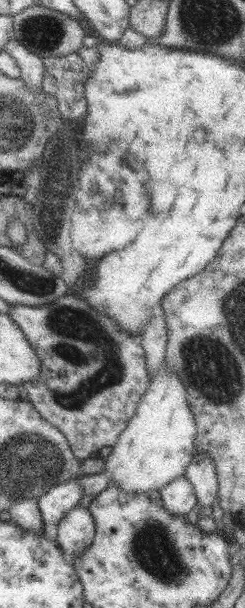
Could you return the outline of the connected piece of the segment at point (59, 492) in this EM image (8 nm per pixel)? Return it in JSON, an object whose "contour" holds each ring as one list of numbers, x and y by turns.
{"contour":[[80,473,80,476,52,486,44,495,36,499,42,523,50,531,67,512,77,506,78,500,82,498,82,490,78,483,81,477]]}

